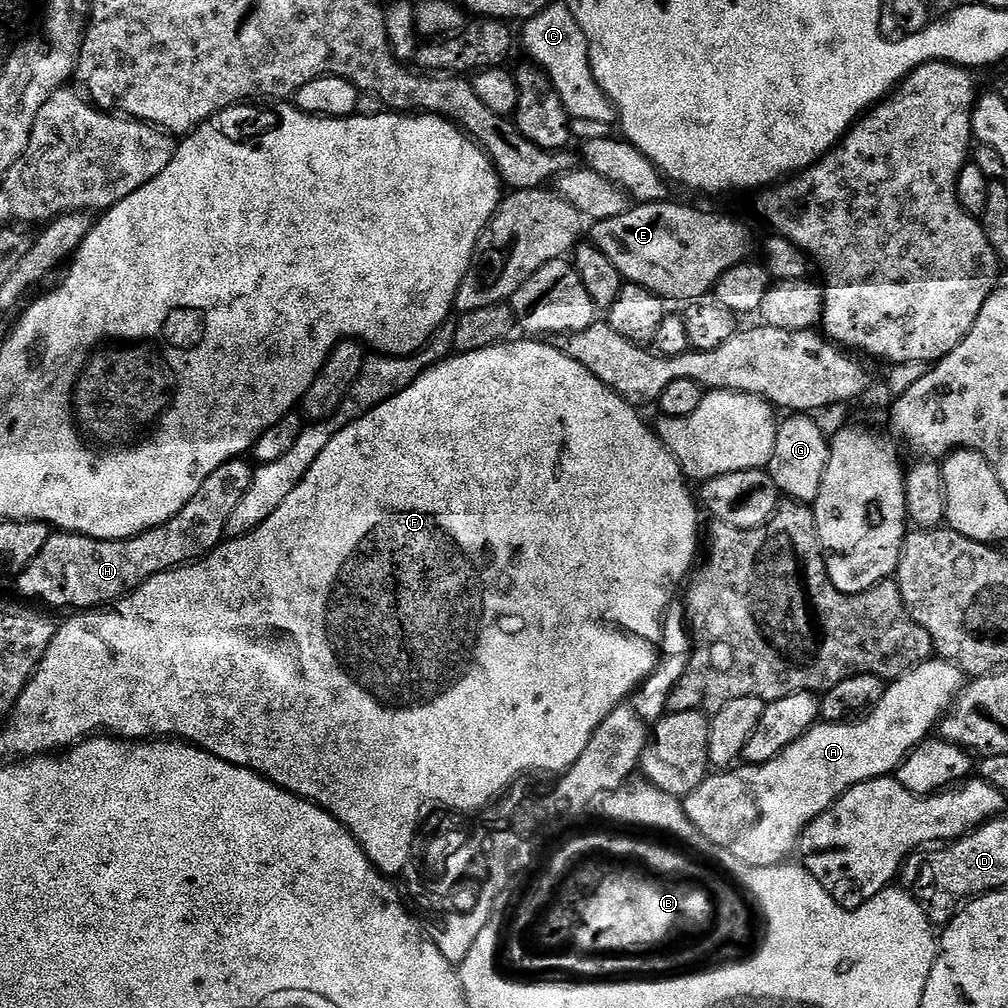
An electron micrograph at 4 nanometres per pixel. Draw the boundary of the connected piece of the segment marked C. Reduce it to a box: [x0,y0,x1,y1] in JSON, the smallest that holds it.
[523,3,617,124]

